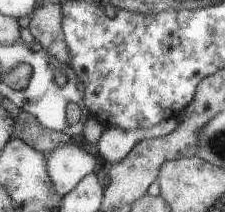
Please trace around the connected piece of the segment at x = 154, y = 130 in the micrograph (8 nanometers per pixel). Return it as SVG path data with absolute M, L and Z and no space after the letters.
M176 115L156 122L154 126L135 130L121 127L104 127L97 139L96 149L104 161L114 163L120 161L128 150L143 139L157 138L166 135L178 125Z

